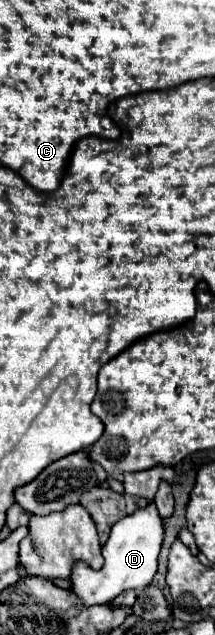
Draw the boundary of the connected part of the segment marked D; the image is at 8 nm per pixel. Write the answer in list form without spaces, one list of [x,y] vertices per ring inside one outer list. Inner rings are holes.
[[[152,501],[148,503],[148,507],[138,509],[136,513],[120,519],[112,527],[108,543],[102,547],[102,555],[104,555],[102,569],[94,571],[94,569],[88,569],[88,565],[84,563],[74,565],[74,571],[72,571],[74,589],[72,591],[82,599],[86,607],[90,607],[90,605],[110,603],[126,589],[144,589],[146,585],[152,583],[152,577],[158,571],[158,555],[162,549],[162,541],[164,541],[164,525]]]

